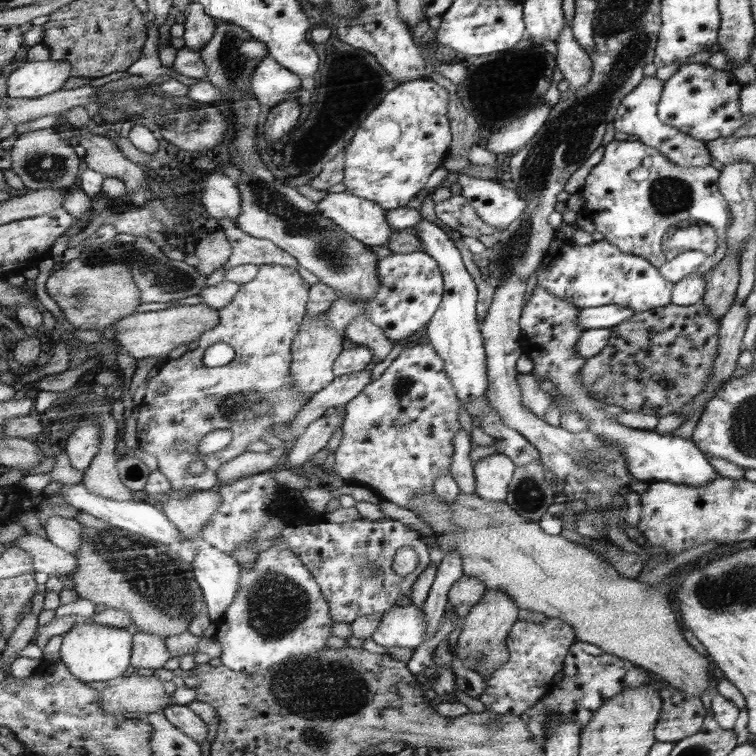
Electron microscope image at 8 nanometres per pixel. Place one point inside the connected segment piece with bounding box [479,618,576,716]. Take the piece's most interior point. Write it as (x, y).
(537, 651)

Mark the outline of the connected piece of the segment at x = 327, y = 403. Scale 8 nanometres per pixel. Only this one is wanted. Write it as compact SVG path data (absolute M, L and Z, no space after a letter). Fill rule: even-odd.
M363 370L337 376L326 388L311 396L311 402L305 404L303 410L287 427L292 434L299 436L305 428L318 420L327 408L338 408L356 398L371 382L372 371Z

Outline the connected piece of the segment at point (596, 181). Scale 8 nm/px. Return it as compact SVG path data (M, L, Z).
M614 139L605 148L602 160L590 170L580 190L585 202L583 213L589 216L595 230L604 234L604 240L616 245L622 252L651 261L664 279L674 284L689 274L700 273L704 276L721 262L729 250L727 239L733 214L727 197L720 190L720 170L712 165L677 165L658 149L639 141Z

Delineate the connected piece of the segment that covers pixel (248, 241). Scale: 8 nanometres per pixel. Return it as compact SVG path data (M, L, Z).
M221 218L218 221L219 227L225 232L234 250L231 252L228 262L222 268L206 277L204 288L221 284L225 278L225 272L236 266L253 265L258 268L260 265L277 264L288 265L298 270L299 262L277 244L246 234L229 218Z

